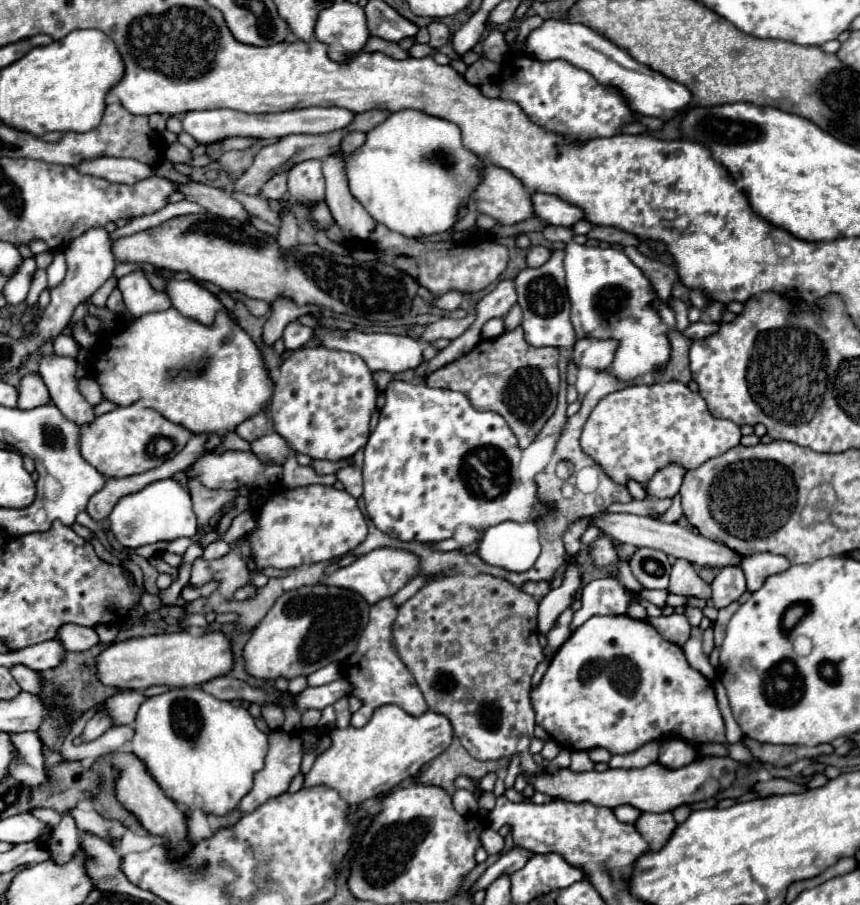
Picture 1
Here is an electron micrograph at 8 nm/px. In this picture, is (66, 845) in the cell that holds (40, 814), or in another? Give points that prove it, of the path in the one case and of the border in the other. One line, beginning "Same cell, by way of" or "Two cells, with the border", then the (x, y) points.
Two cells, with the border (49, 830), (55, 829), (59, 825), (59, 822), (61, 822), (62, 815)

